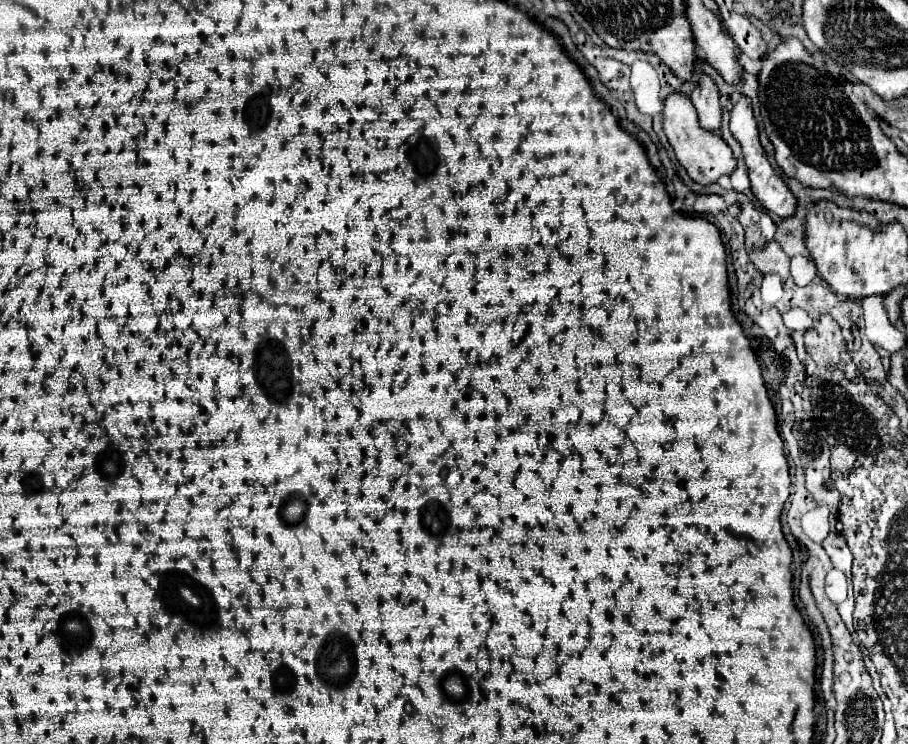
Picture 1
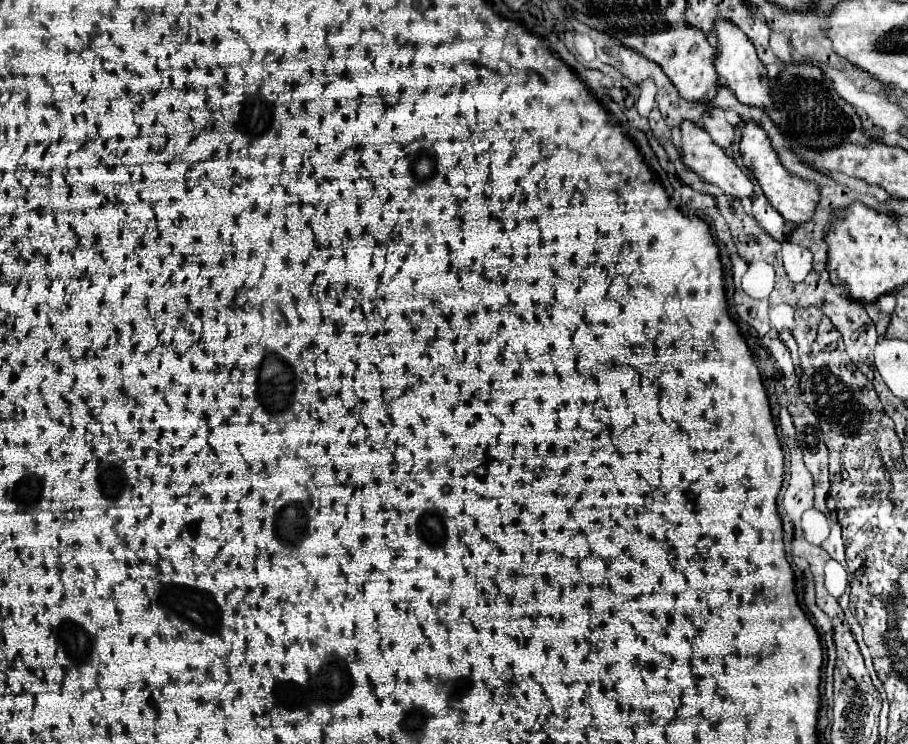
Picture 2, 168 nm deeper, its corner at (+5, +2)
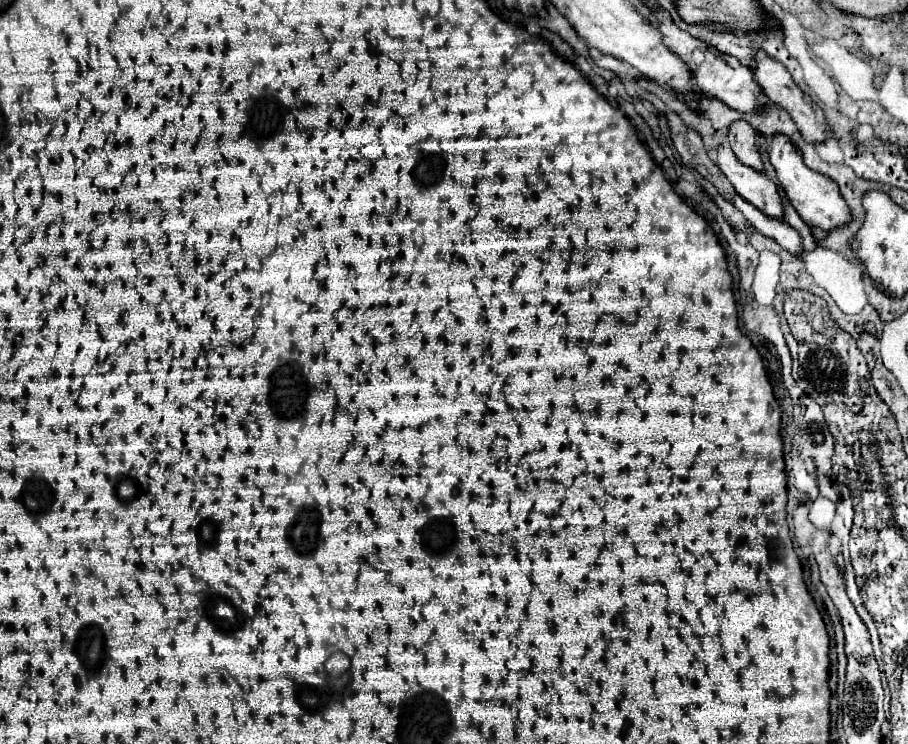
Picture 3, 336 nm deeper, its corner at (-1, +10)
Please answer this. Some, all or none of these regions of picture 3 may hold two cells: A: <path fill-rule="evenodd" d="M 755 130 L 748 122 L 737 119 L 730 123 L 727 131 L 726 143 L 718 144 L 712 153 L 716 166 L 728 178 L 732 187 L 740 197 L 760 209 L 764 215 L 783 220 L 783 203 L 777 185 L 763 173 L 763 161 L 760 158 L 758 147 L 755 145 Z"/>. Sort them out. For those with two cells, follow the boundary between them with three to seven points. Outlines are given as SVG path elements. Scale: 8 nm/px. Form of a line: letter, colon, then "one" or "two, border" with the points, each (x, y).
A: two, border (726, 143), (741, 162), (762, 172)

